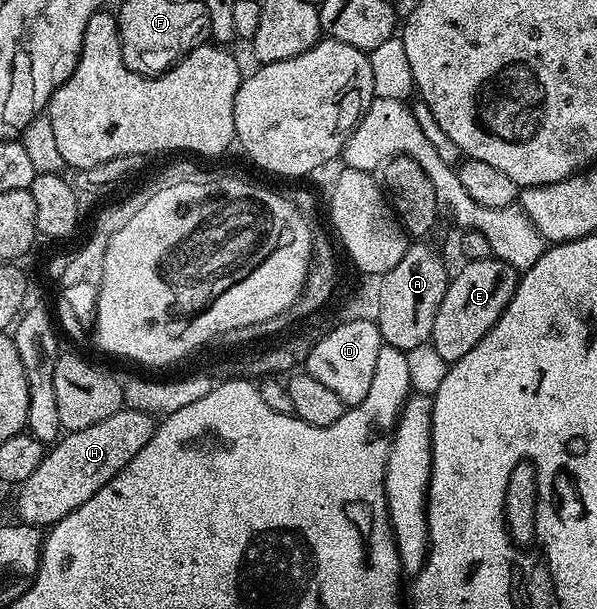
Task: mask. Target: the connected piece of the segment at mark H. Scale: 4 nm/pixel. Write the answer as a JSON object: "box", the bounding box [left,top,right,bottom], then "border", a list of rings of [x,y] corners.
{"box":[17,409,155,529],"border":[[[123,409],[112,413],[112,417],[104,417],[104,421],[96,421],[96,425],[88,425],[88,429],[80,429],[63,434],[58,442],[47,450],[46,456],[36,465],[32,477],[28,477],[17,488],[18,515],[23,524],[49,529],[60,522],[68,513],[78,511],[92,493],[104,489],[112,477],[154,435],[155,416],[143,411]]]}

